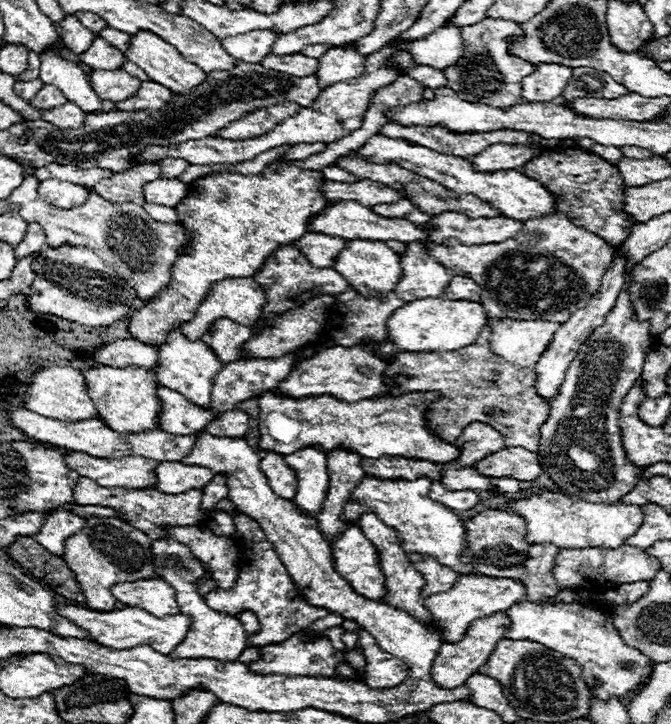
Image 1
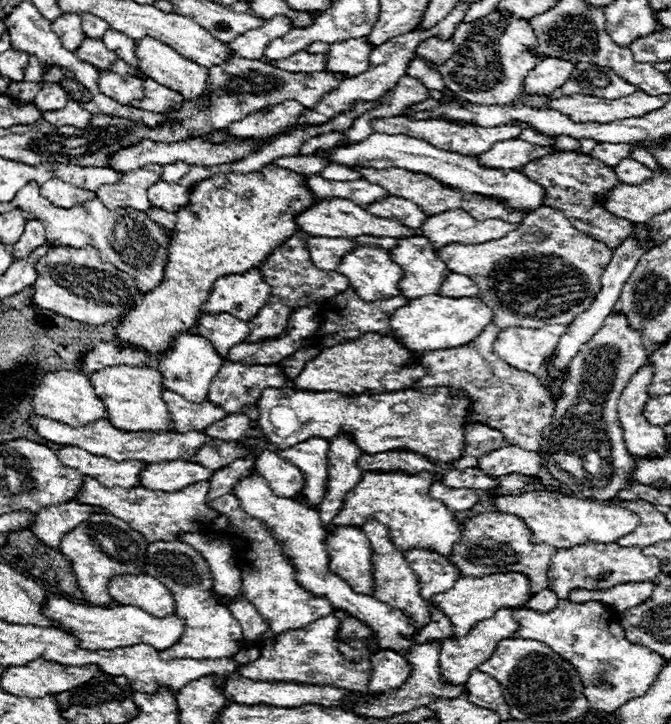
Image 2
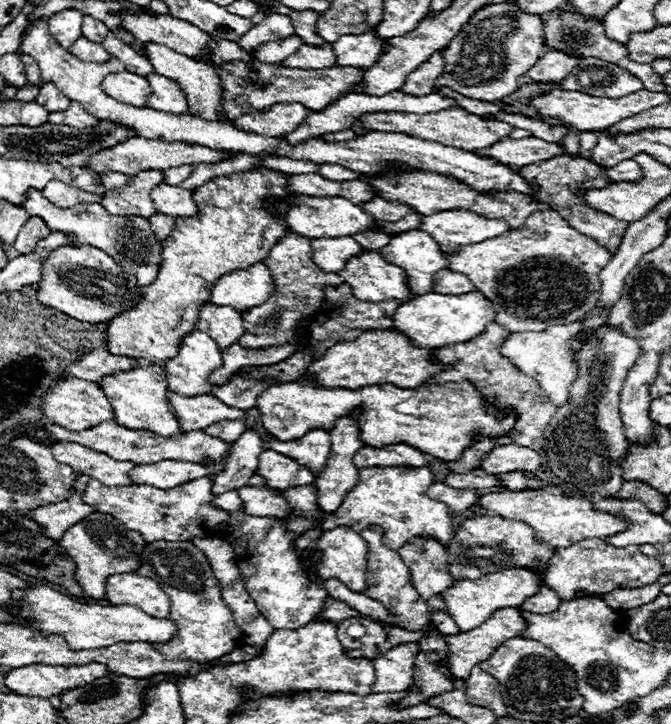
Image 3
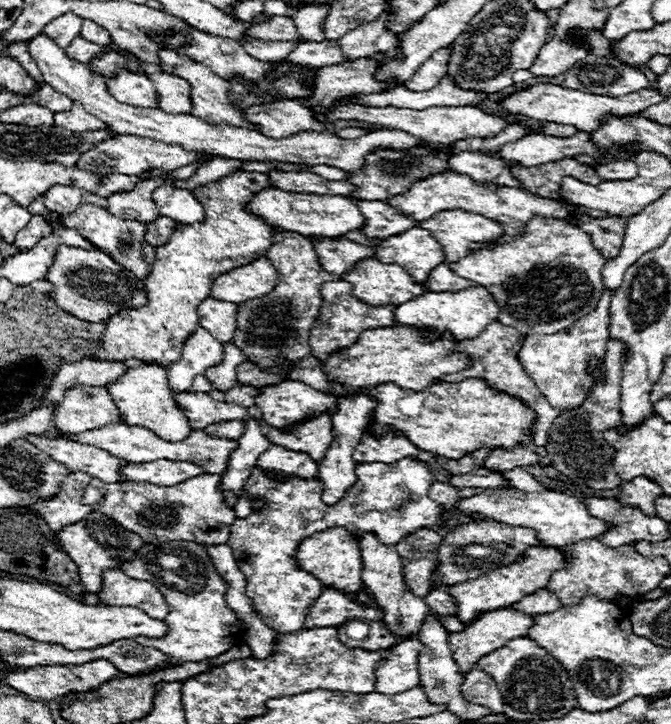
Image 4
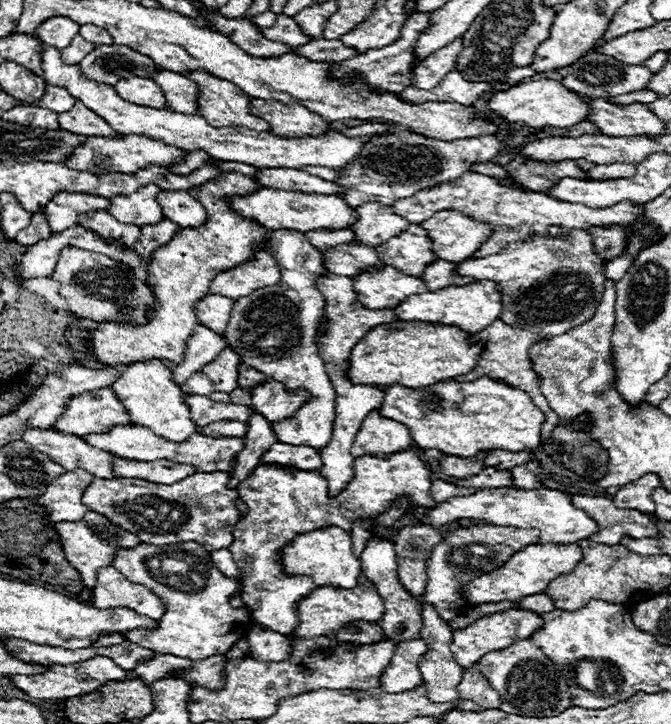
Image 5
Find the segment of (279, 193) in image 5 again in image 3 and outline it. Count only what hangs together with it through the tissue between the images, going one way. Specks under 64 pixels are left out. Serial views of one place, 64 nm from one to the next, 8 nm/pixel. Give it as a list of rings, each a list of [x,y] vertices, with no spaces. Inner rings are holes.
[[[298,196],[296,204],[288,210],[286,222],[292,232],[302,234],[306,238],[338,238],[338,236],[354,236],[358,232],[368,232],[374,228],[374,218],[366,214],[360,206],[352,204],[344,198],[316,198],[316,196]]]

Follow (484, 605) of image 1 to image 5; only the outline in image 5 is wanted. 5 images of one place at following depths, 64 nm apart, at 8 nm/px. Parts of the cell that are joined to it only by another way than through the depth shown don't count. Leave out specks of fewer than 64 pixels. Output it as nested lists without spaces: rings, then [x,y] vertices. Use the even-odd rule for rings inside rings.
[[[532,544],[532,546],[526,546],[522,552],[514,554],[498,570],[492,570],[490,574],[478,576],[472,582],[468,582],[460,590],[460,594],[462,594],[462,598],[466,598],[468,606],[496,604],[496,602],[502,602],[502,600],[514,602],[522,596],[542,592],[550,584],[552,578],[556,578],[558,574],[568,574],[580,560],[582,560],[582,554],[580,554],[578,544],[566,544],[566,546],[560,546],[560,544]]]

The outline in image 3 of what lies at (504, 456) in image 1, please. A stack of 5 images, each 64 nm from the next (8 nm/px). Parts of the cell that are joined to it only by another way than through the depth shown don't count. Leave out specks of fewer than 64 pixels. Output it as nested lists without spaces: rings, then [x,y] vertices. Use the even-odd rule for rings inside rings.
[[[506,444],[490,450],[484,458],[480,468],[488,474],[506,474],[506,472],[534,472],[540,468],[540,456],[530,450],[516,444]]]

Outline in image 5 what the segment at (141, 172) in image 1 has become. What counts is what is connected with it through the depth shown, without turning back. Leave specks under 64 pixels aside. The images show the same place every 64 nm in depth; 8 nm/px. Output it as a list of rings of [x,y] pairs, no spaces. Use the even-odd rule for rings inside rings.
[[[148,184],[128,196],[114,196],[110,198],[108,212],[124,224],[158,224],[162,220],[162,210],[156,202],[158,190],[160,188],[156,184]]]

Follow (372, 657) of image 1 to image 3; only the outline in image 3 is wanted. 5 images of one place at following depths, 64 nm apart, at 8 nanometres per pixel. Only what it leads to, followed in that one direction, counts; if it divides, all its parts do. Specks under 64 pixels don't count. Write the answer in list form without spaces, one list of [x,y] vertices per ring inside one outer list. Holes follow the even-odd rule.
[[[400,644],[396,648],[386,650],[382,656],[374,658],[376,682],[372,684],[372,692],[402,692],[412,686],[414,674],[414,658],[418,654],[418,644]]]

